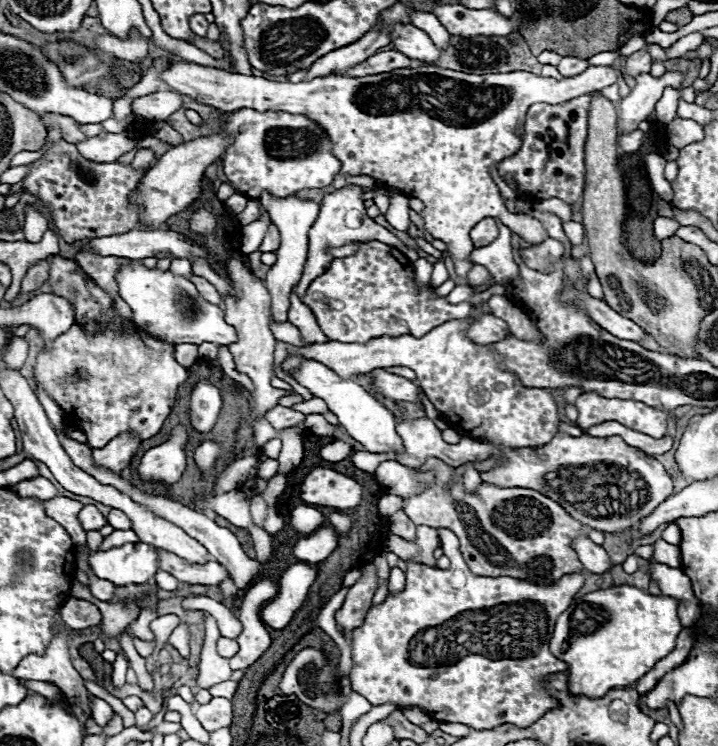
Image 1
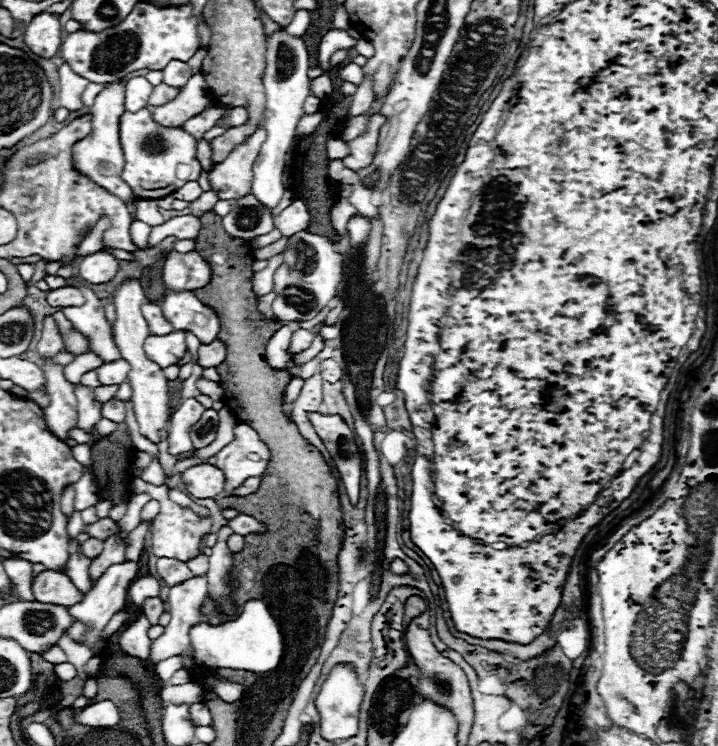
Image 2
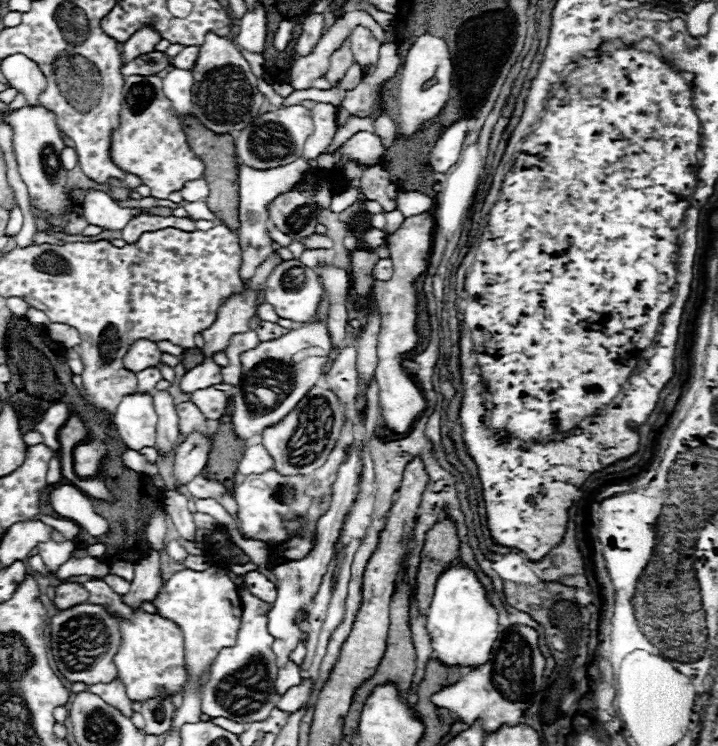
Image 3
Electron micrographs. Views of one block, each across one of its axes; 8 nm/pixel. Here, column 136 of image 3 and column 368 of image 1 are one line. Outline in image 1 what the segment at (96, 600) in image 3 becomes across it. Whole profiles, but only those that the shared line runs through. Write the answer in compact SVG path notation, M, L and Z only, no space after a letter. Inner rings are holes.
M444 530L444 554L450 558L450 568L448 570L440 570L440 568L434 568L434 566L426 566L426 564L420 564L420 562L414 562L414 560L406 560L408 564L408 570L406 570L406 584L404 592L396 594L396 596L388 596L384 604L380 606L372 606L364 618L364 622L352 630L350 634L350 644L352 644L352 670L350 670L350 682L352 682L352 690L358 692L360 696L364 696L372 706L382 706L382 704L394 704L398 708L420 708L424 710L432 720L438 720L438 722L458 722L458 724L466 724L470 728L476 728L476 730L490 730L490 728L496 728L500 724L514 724L514 726L520 726L520 728L526 728L530 724L534 724L538 718L542 718L546 712L554 710L554 708L560 708L560 702L556 698L552 698L548 694L548 688L546 688L546 678L552 676L552 674L560 674L560 672L566 672L568 670L568 664L558 660L556 656L552 656L550 648L548 648L548 640L552 636L552 630L554 630L554 624L558 620L558 616L572 604L574 600L574 594L584 586L586 578L588 578L588 572L586 570L580 570L580 572L574 572L574 574L564 574L560 580L552 582L552 584L534 584L534 582L528 582L528 580L518 580L518 578L510 578L510 576L498 576L498 578L488 578L488 576L476 576L470 572L466 560L462 558L462 552L460 552L460 542L456 538L454 532L450 530ZM500 604L506 604L506 606L512 606L512 604L520 604L518 612L512 612L512 620L510 620L510 608L502 610L502 608L494 608L494 606L500 606ZM458 616L458 654L454 652L456 650L456 644L454 642L440 642L440 646L430 646L430 644L424 644L422 638L418 638L418 662L412 662L408 658L408 644L410 640L416 636L416 634L422 634L424 630L428 628L434 628L434 626L440 626L452 618Z

